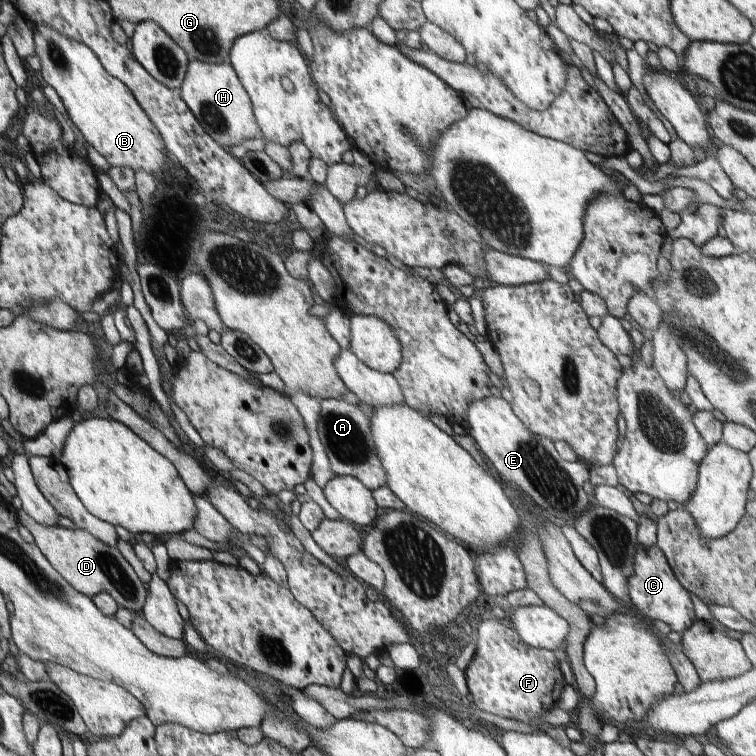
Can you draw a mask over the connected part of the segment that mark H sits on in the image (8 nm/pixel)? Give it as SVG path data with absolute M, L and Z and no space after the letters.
M190 60L188 75L185 76L180 91L206 132L228 152L231 153L230 148L234 144L263 136L261 125L258 124L256 113L253 111L252 98L230 62L220 64Z

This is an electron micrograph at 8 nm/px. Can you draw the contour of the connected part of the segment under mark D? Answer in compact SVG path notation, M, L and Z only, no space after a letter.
M20 510L23 516L23 524L30 529L34 535L35 544L45 553L45 557L53 564L59 573L78 592L85 593L86 596L93 597L106 591L120 607L140 613L144 600L146 600L146 588L142 586L140 578L132 570L132 566L124 560L124 556L118 552L117 547L107 545L105 541L98 540L93 533L86 529L67 529L61 526L46 527L34 519L28 517L24 510Z

